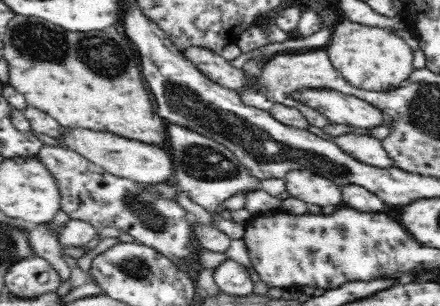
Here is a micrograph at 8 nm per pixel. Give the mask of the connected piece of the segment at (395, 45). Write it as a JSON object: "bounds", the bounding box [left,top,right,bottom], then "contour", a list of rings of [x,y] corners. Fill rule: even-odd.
{"bounds":[325,19,414,90],"contour":[[[342,19],[332,29],[332,41],[325,50],[336,70],[346,80],[368,90],[400,87],[414,71],[414,52],[410,45],[389,28],[370,27]]]}

